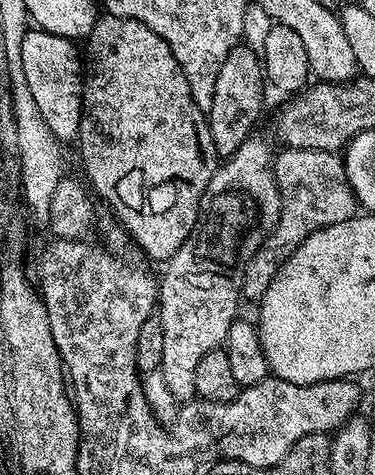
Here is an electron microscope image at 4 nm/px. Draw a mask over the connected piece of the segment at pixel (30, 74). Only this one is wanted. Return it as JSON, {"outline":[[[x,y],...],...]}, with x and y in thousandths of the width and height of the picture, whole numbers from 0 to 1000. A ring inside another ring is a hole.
{"outline":[[[88,63],[48,101],[59,133],[59,168],[80,192],[85,227],[107,232],[117,261],[157,299],[195,297],[219,255],[219,189],[224,183],[224,126],[195,82]]]}

